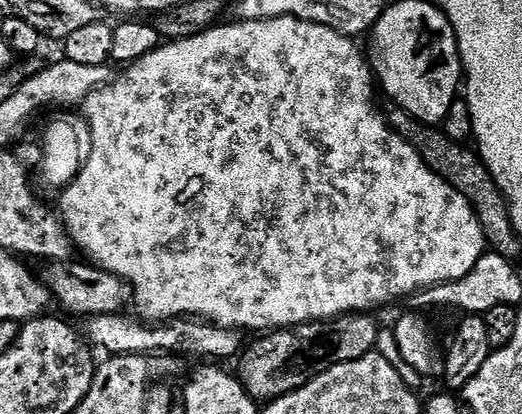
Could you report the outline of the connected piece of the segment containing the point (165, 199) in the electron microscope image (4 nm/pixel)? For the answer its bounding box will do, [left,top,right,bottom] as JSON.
[59,18,486,332]

